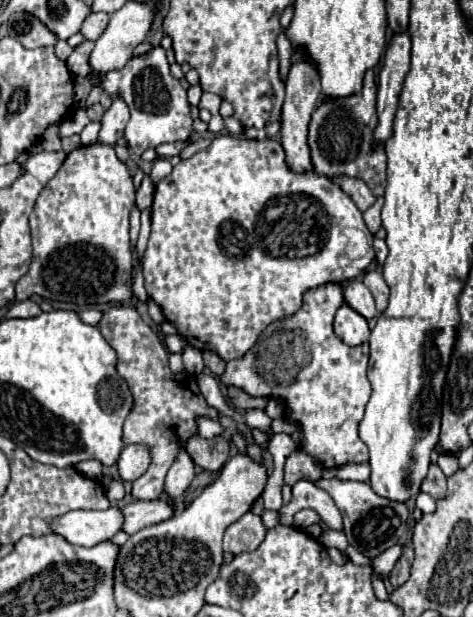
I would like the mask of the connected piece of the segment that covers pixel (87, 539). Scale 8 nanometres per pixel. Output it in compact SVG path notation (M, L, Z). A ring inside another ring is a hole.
M111 506L107 510L73 510L51 524L55 534L61 534L67 542L85 548L111 540L121 528L123 516L119 506Z

